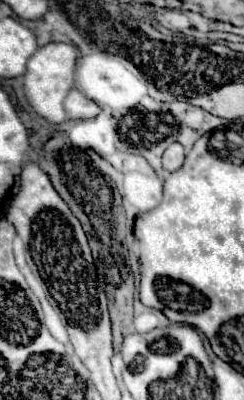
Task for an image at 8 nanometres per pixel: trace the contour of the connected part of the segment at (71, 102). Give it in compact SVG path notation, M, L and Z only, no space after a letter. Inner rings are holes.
M71 90L71 92L67 94L63 106L65 106L65 112L67 112L67 118L69 118L69 120L93 118L93 116L97 116L97 114L101 112L101 108L99 108L93 100L85 98L79 90Z

